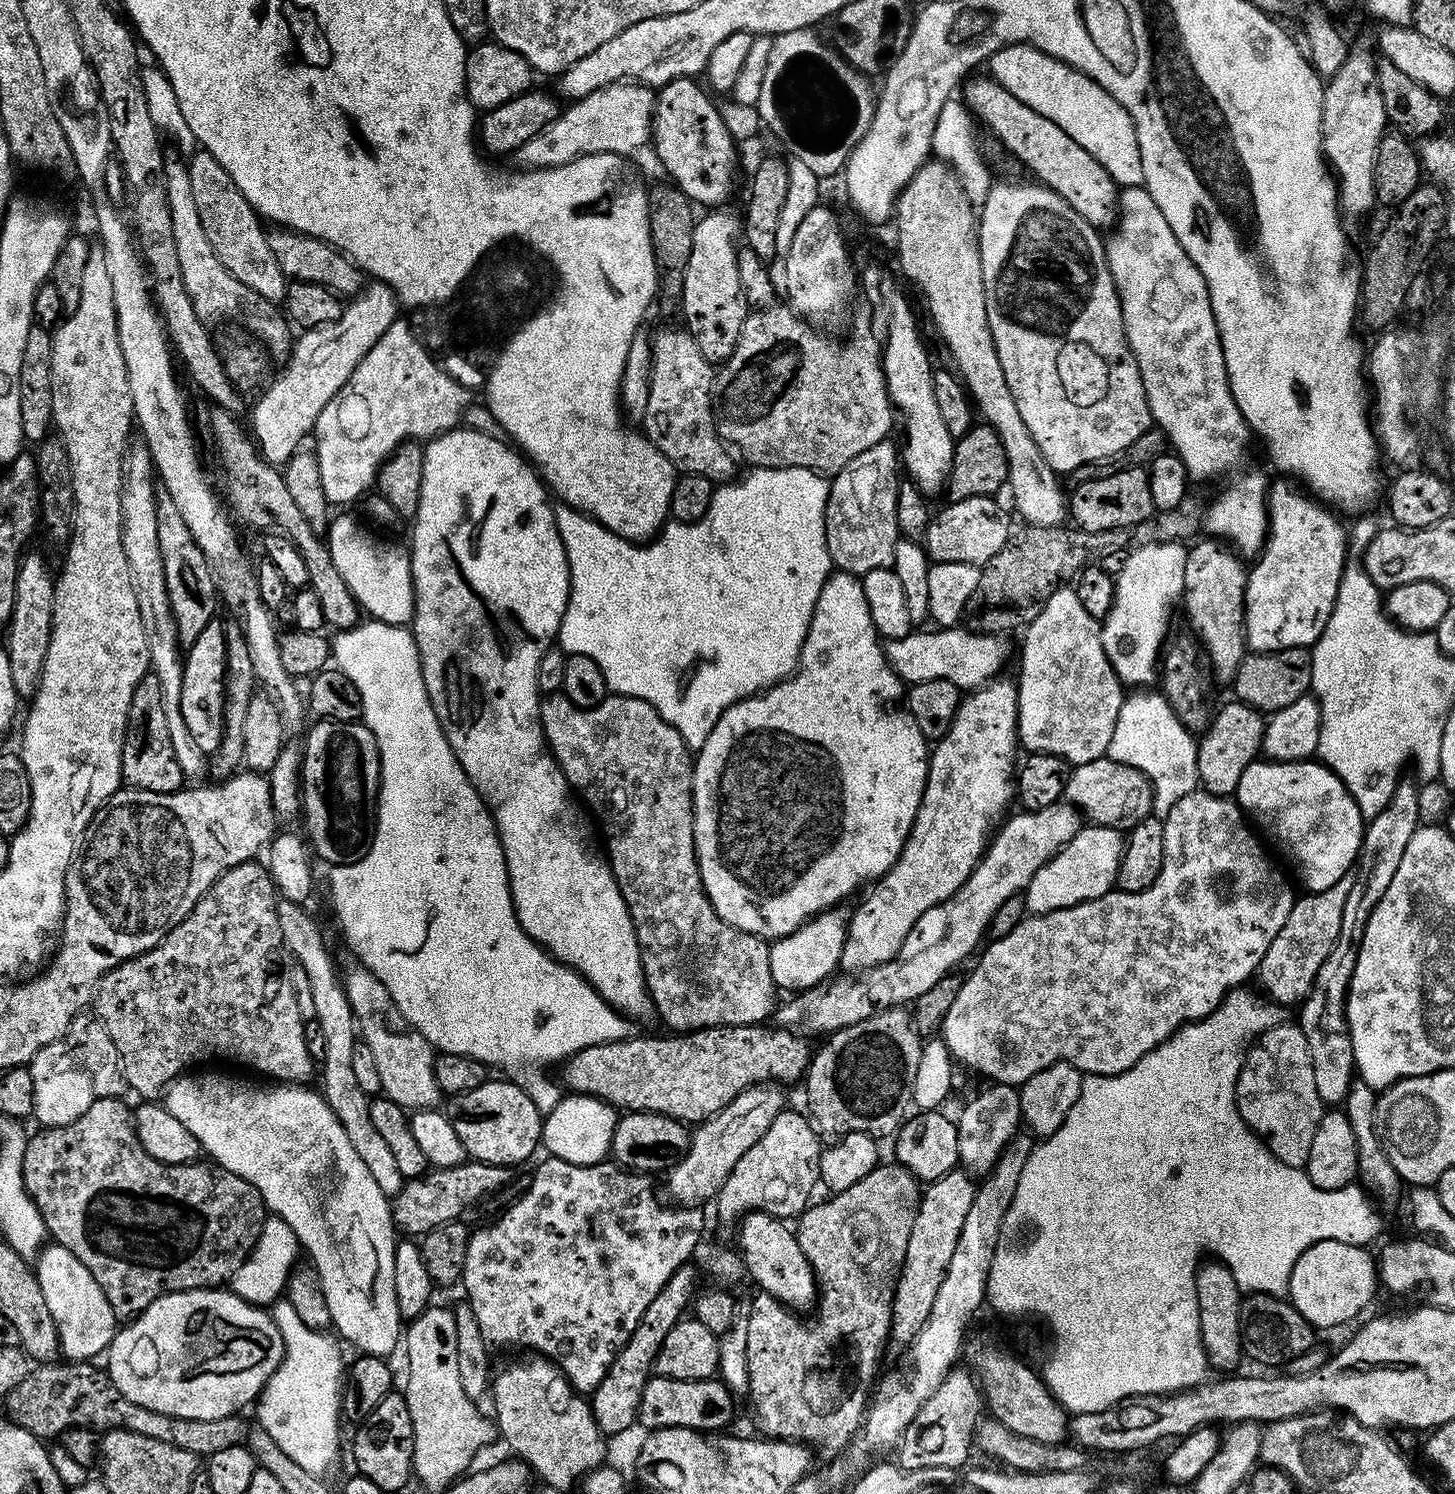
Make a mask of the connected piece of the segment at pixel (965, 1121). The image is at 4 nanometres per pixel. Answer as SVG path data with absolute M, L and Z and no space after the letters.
M1011 1084L987 1085L964 1109L956 1120L958 1130L958 1154L960 1164L973 1177L983 1178L992 1170L999 1160L999 1156L1017 1133L1021 1131L1022 1121L1020 1115L1019 1087Z

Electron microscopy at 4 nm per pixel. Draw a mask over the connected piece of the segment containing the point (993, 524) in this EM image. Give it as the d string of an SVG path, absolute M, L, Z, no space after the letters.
M978 496L945 503L945 508L933 515L922 541L929 561L932 564L975 564L977 566L990 562L990 558L994 558L994 554L998 554L998 550L1002 550L1002 546L1006 546L1010 535L1008 516L1000 509L1000 504L996 500L998 499L992 496Z

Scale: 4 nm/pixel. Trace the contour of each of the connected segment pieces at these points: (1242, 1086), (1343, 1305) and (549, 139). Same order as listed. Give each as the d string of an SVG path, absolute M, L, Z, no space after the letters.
M1281 1022L1261 1032L1249 1048L1236 1079L1236 1105L1244 1125L1268 1147L1274 1158L1286 1162L1286 1166L1304 1168L1326 1105L1318 1098L1306 1034L1302 1034L1299 1023L1288 1023Z
M1320 1240L1294 1262L1286 1296L1314 1329L1332 1328L1352 1320L1372 1300L1378 1289L1377 1261L1367 1247L1341 1240Z
M621 82L586 94L581 100L571 101L569 108L559 113L530 142L514 153L517 165L529 168L553 168L569 164L579 156L593 156L595 152L627 154L636 152L649 143L652 134L654 92L639 82Z

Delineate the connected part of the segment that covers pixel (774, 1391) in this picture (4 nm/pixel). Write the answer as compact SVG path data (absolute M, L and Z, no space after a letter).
M881 1162L874 1171L866 1174L862 1186L850 1186L850 1190L842 1190L828 1198L832 1200L813 1203L800 1213L800 1225L795 1225L794 1231L798 1246L816 1276L816 1317L812 1324L800 1324L801 1317L792 1309L777 1302L770 1294L757 1291L748 1304L748 1321L742 1324L746 1330L746 1390L752 1394L752 1408L765 1437L794 1440L816 1450L821 1448L828 1458L832 1458L847 1449L853 1436L861 1431L870 1402L870 1385L877 1379L880 1355L892 1334L896 1283L906 1258L906 1242L910 1242L910 1226L914 1226L914 1214L921 1195L921 1181L912 1176L910 1170L895 1162Z

